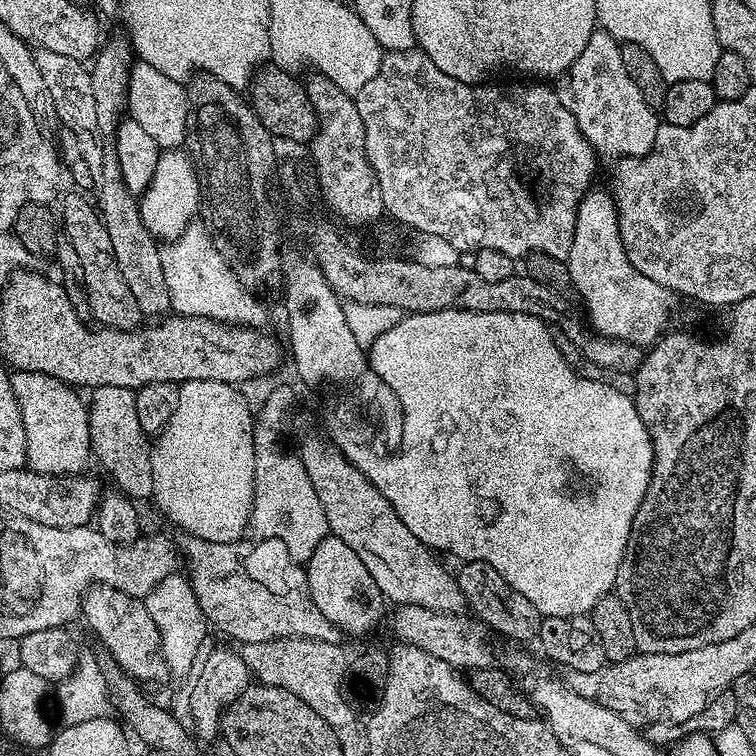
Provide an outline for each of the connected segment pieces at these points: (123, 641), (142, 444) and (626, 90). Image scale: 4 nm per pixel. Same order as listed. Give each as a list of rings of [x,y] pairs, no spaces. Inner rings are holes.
[[[92,586],[84,594],[82,616],[88,619],[89,626],[104,643],[111,659],[129,676],[140,682],[160,680],[166,676],[158,626],[154,626],[154,618],[150,618],[150,610],[146,610],[143,599],[122,594],[122,590],[117,588]]]
[[[104,386],[93,389],[90,396],[88,421],[91,428],[91,444],[95,459],[112,474],[117,489],[126,496],[140,502],[140,499],[149,499],[154,488],[152,454],[148,436],[142,430],[136,411],[136,393],[133,389],[120,386]]]
[[[597,30],[590,34],[590,42],[582,49],[582,54],[564,73],[559,85],[560,104],[574,114],[578,130],[590,142],[597,157],[609,156],[612,162],[623,160],[626,156],[645,156],[654,146],[654,138],[662,123],[657,109],[651,108],[642,98],[642,90],[630,78],[620,53],[621,41],[610,33]]]

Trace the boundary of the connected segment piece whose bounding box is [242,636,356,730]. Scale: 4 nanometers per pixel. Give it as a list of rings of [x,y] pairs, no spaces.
[[[287,636],[281,640],[245,644],[242,655],[246,666],[259,683],[290,690],[290,694],[306,702],[306,706],[310,706],[310,710],[314,710],[314,714],[327,722],[331,728],[343,730],[355,722],[356,712],[352,709],[353,701],[340,693],[346,688],[349,661],[342,649],[340,644]]]

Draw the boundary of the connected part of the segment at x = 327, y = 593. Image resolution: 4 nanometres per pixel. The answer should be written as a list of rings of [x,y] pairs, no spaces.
[[[330,534],[318,542],[314,554],[310,554],[306,562],[306,571],[314,606],[343,633],[368,632],[383,618],[386,601],[378,590],[378,582],[370,578],[370,570],[366,570],[362,558],[358,558],[342,538]]]

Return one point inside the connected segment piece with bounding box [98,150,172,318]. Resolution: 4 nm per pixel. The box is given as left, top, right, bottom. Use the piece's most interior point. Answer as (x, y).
(138, 252)

